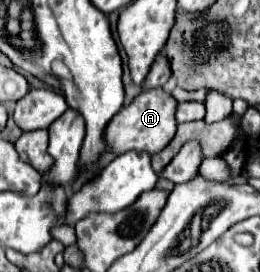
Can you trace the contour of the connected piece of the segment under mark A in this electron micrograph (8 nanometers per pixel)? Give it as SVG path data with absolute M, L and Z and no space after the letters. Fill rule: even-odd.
M162 88L156 90L144 90L140 96L134 98L130 106L124 106L106 126L104 130L104 144L106 152L120 156L122 152L128 150L138 150L138 152L148 152L148 154L158 154L168 146L168 142L176 134L176 100L166 94Z

